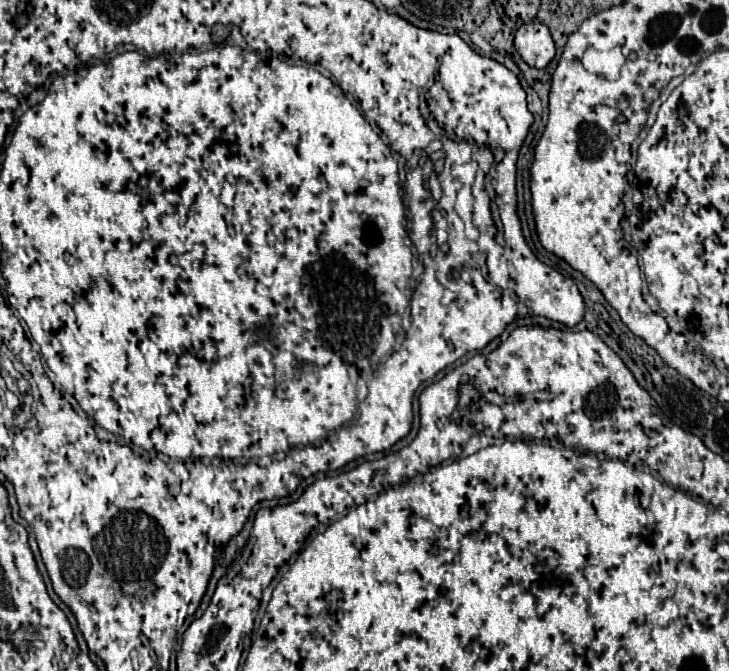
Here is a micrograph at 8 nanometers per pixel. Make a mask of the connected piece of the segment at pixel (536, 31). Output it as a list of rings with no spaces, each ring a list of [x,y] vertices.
[[[527,22],[517,28],[515,48],[521,54],[521,58],[535,68],[545,68],[555,56],[551,32],[541,22]]]

